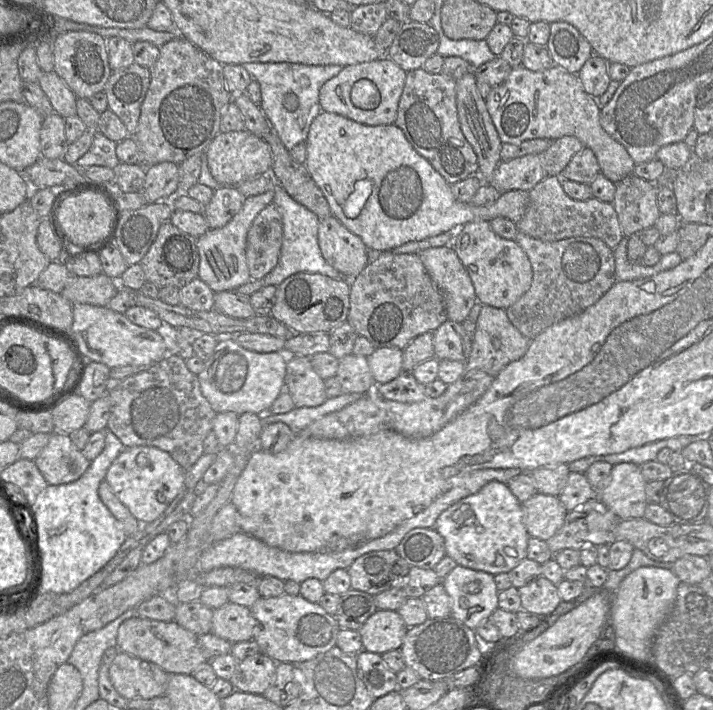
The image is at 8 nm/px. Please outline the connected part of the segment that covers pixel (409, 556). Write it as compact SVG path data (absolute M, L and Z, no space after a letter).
M434 528L410 530L395 548L412 567L433 569L446 555L443 537Z

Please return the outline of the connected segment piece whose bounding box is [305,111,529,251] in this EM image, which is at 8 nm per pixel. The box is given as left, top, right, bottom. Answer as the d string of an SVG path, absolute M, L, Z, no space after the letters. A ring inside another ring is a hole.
M321 111L311 123L305 142L305 165L328 201L332 215L359 236L369 250L391 251L407 242L456 231L473 221L490 222L496 217L504 217L517 223L529 203L529 191L525 190L504 192L491 205L476 206L457 201L452 194L451 185L414 149L404 132L394 123L370 126Z

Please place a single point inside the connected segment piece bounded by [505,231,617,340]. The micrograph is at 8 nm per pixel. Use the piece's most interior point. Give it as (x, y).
(569, 275)

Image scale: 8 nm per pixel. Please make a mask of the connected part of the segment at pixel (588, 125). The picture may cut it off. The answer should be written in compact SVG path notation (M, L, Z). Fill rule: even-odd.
M522 65L512 68L506 80L492 87L486 107L502 143L521 144L532 139L557 140L563 136L578 138L590 148L598 161L600 172L617 184L634 174L635 162L627 150L601 126L597 99L586 93L577 74L552 65L542 71L531 71Z

